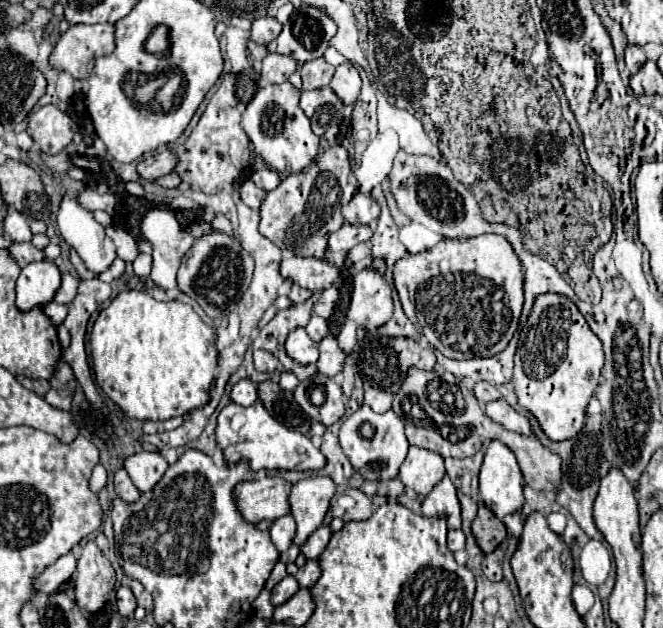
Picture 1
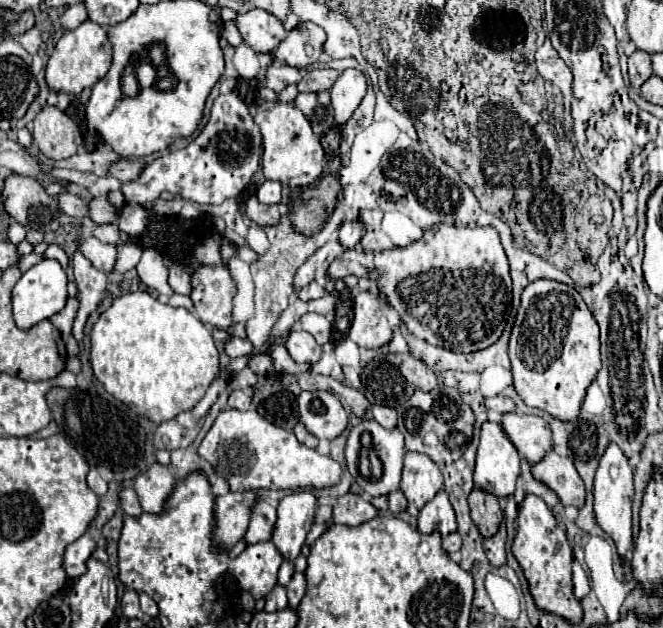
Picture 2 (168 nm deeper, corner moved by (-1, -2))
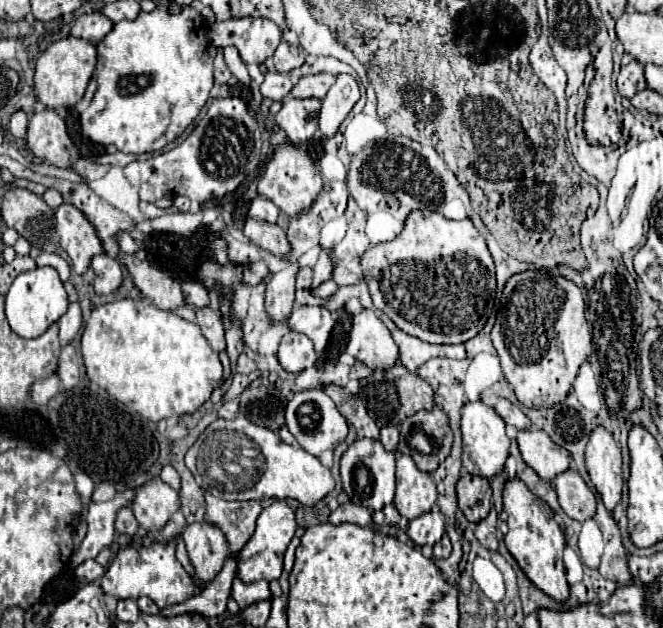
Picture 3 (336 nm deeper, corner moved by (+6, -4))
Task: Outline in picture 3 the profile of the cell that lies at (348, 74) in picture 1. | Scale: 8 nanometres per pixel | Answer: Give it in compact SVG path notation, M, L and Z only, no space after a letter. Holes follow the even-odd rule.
M338 75L336 83L330 87L326 97L322 99L322 109L318 115L318 127L324 139L332 137L346 115L352 111L354 103L360 99L360 89L354 77Z

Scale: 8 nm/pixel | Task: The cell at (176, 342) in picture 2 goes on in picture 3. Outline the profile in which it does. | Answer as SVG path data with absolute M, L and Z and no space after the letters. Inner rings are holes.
M120 299L100 305L92 311L82 333L82 357L86 375L92 383L106 389L114 399L138 411L142 417L158 423L160 419L196 413L204 401L210 399L214 385L222 379L222 365L218 353L202 335L196 323L178 317L172 311L154 307L148 299Z

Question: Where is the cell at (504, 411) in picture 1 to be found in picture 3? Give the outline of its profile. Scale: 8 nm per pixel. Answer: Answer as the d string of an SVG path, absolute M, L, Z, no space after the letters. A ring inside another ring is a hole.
M534 427L530 431L518 433L518 447L524 461L546 481L552 481L572 465L570 453L564 447L556 445L544 431Z

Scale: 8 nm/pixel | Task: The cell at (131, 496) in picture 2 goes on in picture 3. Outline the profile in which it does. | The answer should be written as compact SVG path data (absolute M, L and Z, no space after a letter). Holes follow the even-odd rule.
M124 507L122 511L118 511L116 517L116 531L124 537L136 537L140 533L138 529L138 521L134 519L134 513L130 507Z

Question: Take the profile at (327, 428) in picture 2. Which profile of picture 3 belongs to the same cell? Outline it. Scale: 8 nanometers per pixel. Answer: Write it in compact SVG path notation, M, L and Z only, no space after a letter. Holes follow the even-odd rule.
M322 389L300 391L292 397L292 401L286 405L286 427L290 429L298 445L316 457L320 457L326 449L336 449L348 435L346 419Z

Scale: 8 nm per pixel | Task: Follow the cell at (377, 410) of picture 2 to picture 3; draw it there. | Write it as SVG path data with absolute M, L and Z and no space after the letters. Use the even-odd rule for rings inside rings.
M382 427L380 435L382 435L380 441L382 441L384 449L390 451L390 453L396 453L396 451L398 451L398 439L400 439L398 429L396 429L396 427Z

